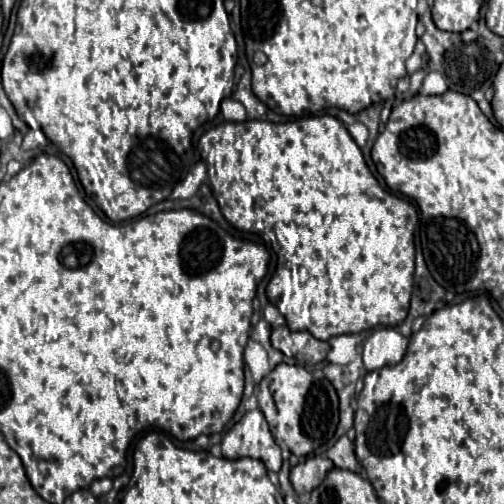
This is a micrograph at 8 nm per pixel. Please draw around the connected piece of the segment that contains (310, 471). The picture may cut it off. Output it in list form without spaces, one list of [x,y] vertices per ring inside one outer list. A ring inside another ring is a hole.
[[[312,456],[312,458],[306,458],[304,462],[298,462],[290,470],[290,482],[292,482],[296,494],[312,492],[324,480],[324,476],[330,468],[334,468],[332,460],[320,458],[320,456]]]

